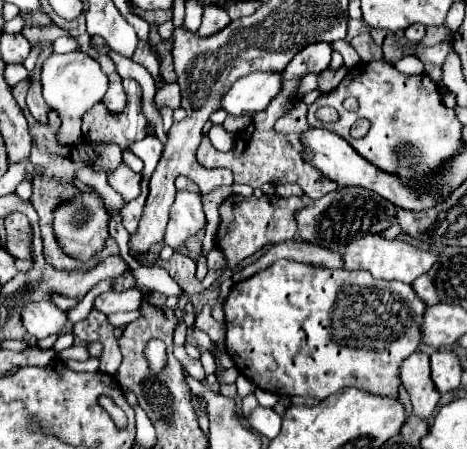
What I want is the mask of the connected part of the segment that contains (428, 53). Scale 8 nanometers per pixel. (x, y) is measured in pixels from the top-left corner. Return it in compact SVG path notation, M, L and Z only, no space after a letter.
M440 42L432 48L426 48L426 46L418 46L418 52L416 52L416 58L422 60L422 62L430 62L430 64L436 64L436 66L442 66L442 62L446 60L446 54L450 52L450 44L446 42Z

